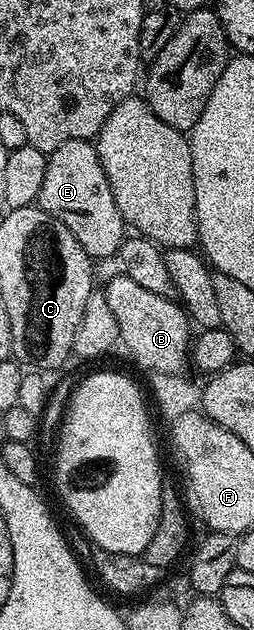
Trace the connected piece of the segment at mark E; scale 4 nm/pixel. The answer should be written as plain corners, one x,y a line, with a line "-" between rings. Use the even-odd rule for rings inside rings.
88,139
65,140
61,148
51,153
47,159
45,180
41,183
37,205
40,210
49,212
49,216
61,220
61,224
65,224
69,232
73,232
83,251
93,260
114,259
123,247
123,216
118,211
96,147

